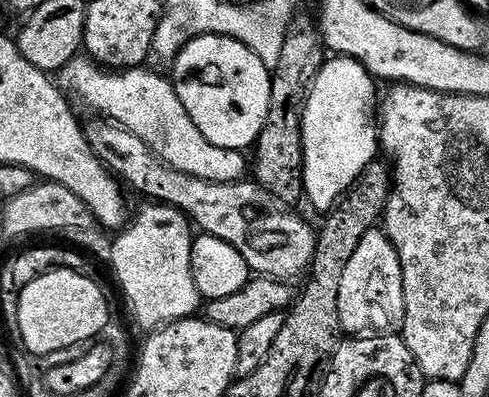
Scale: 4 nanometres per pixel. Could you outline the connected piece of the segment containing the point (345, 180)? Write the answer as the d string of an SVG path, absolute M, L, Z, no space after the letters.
M332 54L320 65L318 74L312 79L304 110L300 113L302 146L304 147L304 191L303 195L320 211L327 213L332 205L347 192L348 187L366 170L370 161L378 156L378 96L377 81L356 58Z

